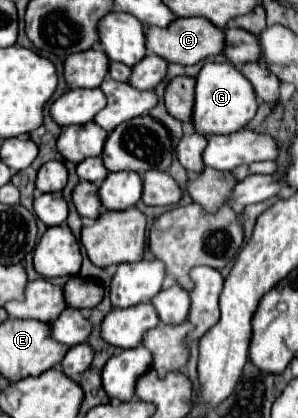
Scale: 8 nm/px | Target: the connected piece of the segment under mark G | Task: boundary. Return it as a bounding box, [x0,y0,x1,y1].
[193,61,257,135]

